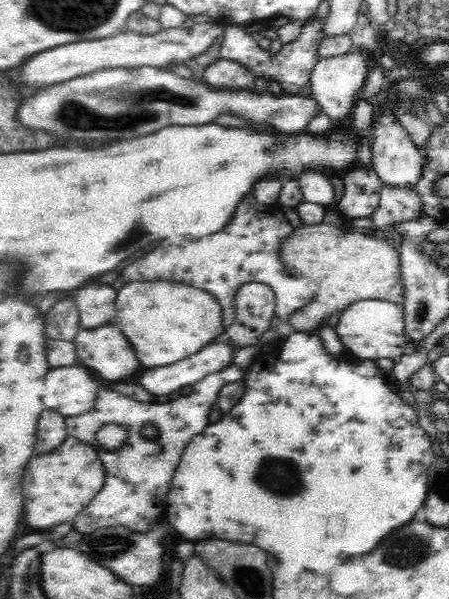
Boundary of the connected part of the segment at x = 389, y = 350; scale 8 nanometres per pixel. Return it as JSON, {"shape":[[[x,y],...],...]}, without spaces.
{"shape":[[[379,299],[353,302],[340,313],[335,330],[344,344],[345,354],[351,352],[355,357],[371,358],[376,362],[381,358],[394,360],[397,356],[403,356],[403,352],[405,352],[403,306],[396,302]]]}

